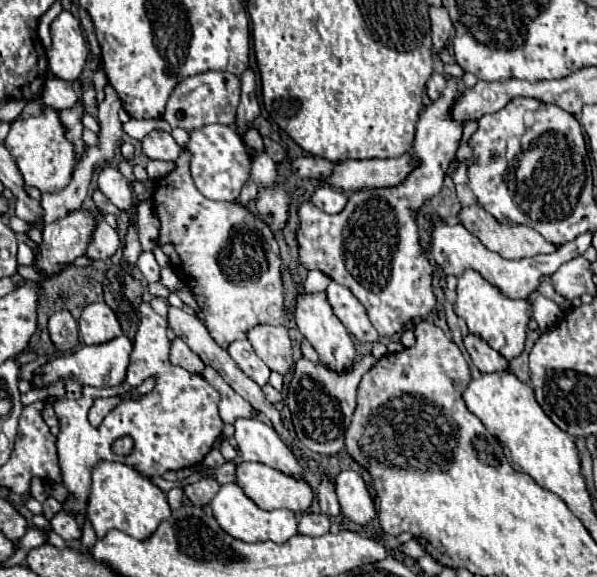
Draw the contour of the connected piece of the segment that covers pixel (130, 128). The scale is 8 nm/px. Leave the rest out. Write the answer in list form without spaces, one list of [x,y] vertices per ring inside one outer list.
[[[131,118],[127,123],[123,124],[123,130],[130,137],[141,141],[143,137],[149,134],[151,131],[161,129],[171,133],[171,126],[163,119],[147,119],[137,120]]]

